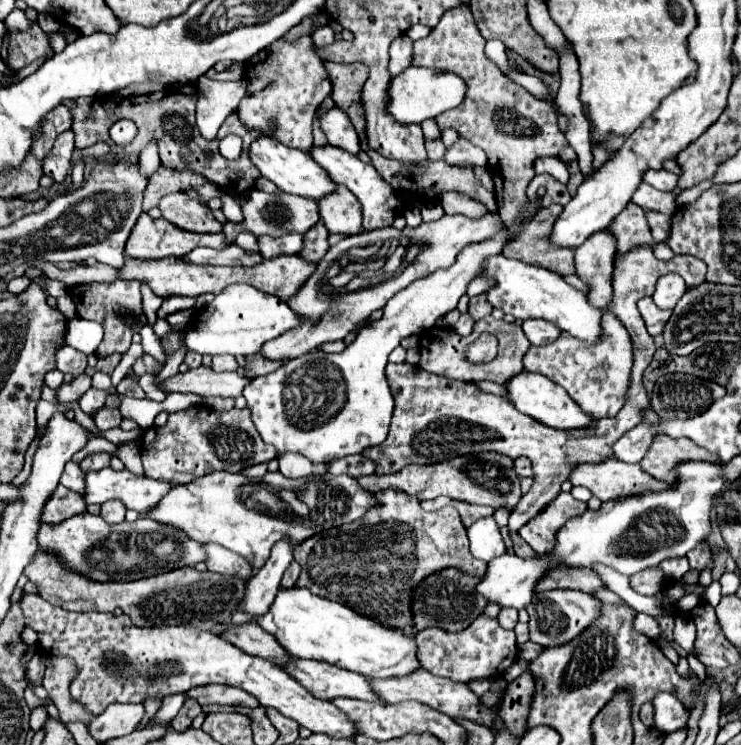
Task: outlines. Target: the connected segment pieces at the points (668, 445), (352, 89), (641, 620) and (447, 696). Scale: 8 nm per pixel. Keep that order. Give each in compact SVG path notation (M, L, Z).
M657 434L645 458L639 464L653 478L663 482L673 482L675 480L673 466L681 460L719 460L719 458L715 458L715 454L707 454L707 450L695 446L695 442L687 438L675 440L667 434Z
M325 62L325 70L329 74L329 80L333 84L333 100L339 108L349 112L349 118L353 120L359 138L363 142L363 110L359 110L359 96L361 88L369 76L369 66L361 62L353 64L335 64Z
M637 614L635 618L633 618L635 622L633 622L633 626L635 626L635 630L639 630L639 632L643 632L645 636L659 636L661 634L661 630L659 630L659 626L657 626L657 622L655 622L655 618L651 618L651 616L647 616L647 614Z
M417 668L407 676L393 676L393 678L383 678L383 680L367 678L367 682L369 682L371 690L387 704L397 704L403 700L417 700L417 702L423 702L423 704L451 716L451 718L467 718L467 720L475 720L477 724L485 724L485 726L491 726L491 722L493 722L491 708L485 708L481 704L481 700L467 688L467 684L433 676L425 668Z

